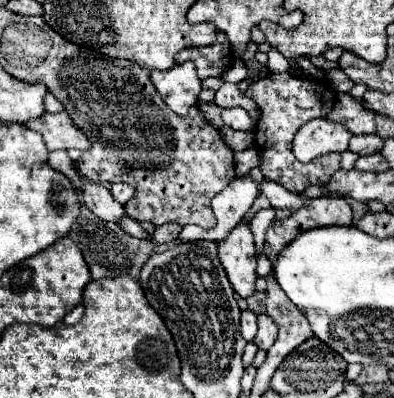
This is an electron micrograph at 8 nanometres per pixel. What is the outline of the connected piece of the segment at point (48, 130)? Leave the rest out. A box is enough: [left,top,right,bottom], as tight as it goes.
[24,113,90,151]

